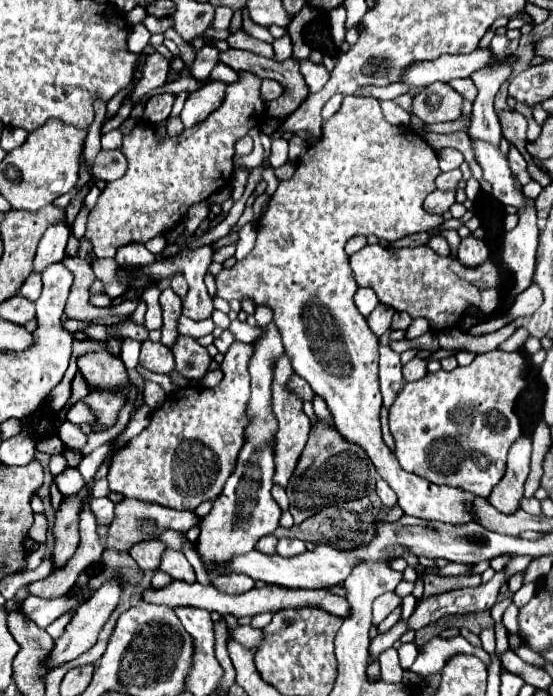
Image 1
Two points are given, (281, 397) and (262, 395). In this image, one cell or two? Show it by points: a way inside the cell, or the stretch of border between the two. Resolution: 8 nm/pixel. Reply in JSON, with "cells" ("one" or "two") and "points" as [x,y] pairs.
{"cells":"two","points":[[274,477],[276,472],[275,448],[278,420],[273,412],[272,387],[276,361],[285,354]]}

